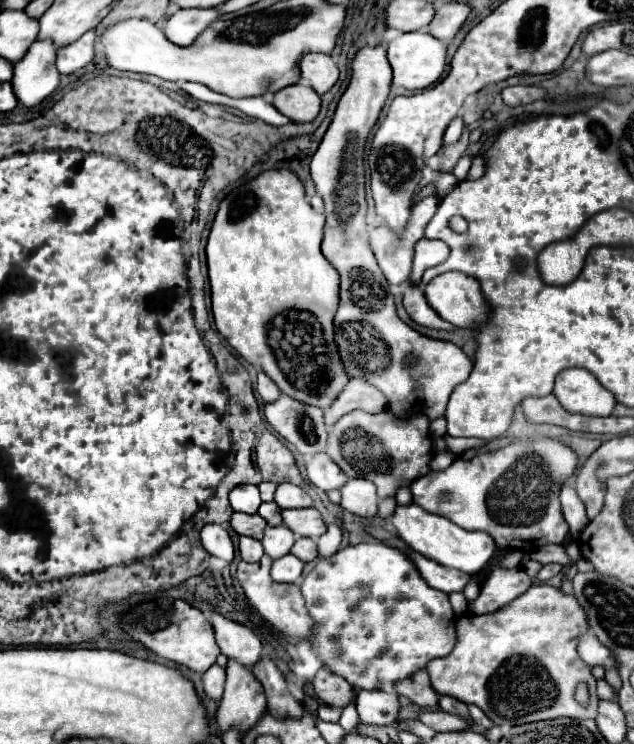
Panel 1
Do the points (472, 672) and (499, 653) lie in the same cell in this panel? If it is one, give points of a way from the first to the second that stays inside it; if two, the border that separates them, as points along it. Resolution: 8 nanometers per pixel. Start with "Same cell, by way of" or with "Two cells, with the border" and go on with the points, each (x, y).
Same cell, by way of (480, 655)

